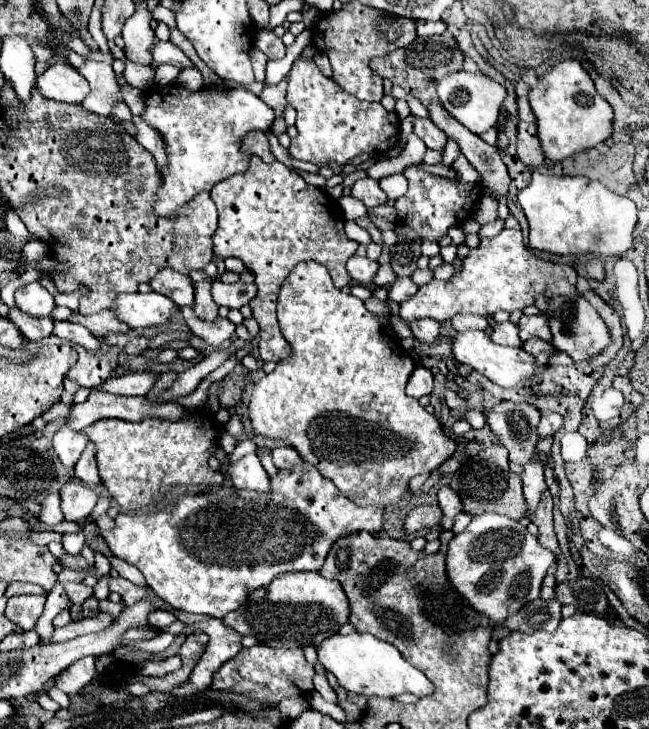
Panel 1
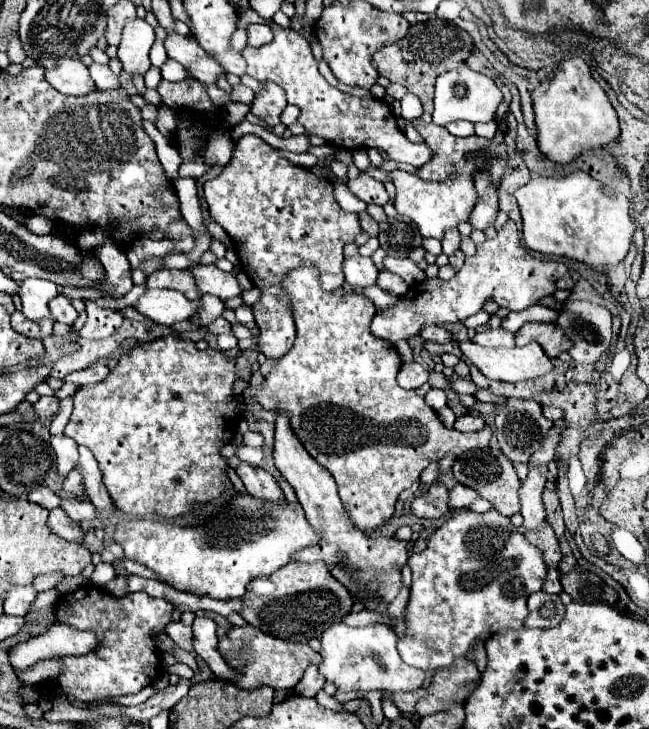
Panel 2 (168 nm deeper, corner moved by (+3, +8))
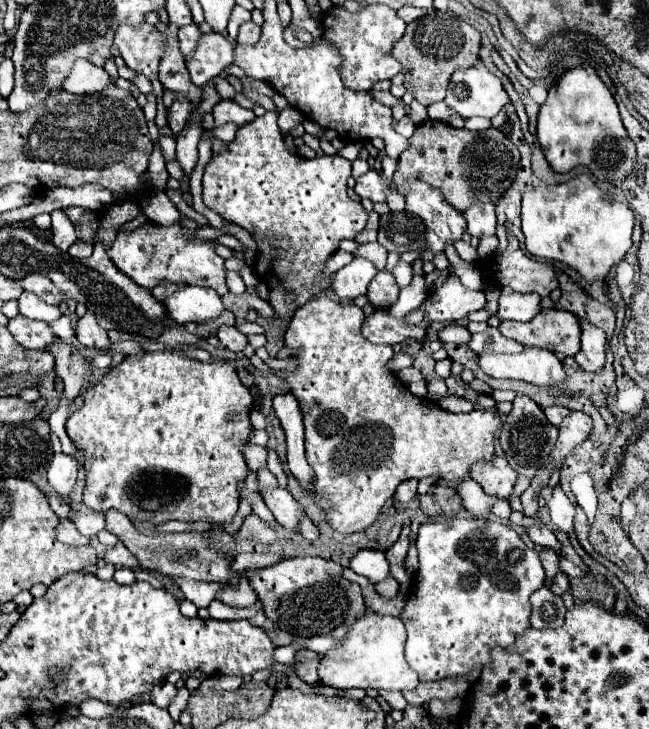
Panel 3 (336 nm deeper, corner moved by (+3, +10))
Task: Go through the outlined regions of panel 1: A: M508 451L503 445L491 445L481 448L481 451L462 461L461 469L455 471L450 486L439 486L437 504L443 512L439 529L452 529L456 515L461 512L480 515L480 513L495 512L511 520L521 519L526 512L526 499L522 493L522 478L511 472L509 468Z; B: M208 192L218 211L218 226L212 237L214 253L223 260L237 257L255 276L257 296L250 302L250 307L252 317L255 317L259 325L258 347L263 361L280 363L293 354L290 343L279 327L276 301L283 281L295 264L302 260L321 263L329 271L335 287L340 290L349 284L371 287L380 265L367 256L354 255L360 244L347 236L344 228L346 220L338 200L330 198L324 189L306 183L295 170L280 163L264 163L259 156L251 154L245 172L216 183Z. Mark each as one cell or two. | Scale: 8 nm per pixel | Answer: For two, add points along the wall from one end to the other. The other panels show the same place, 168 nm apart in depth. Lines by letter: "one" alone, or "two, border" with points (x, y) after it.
A: two, border (450, 486), (461, 500), (463, 511)
B: two, border (353, 253), (345, 264), (347, 274), (352, 283)

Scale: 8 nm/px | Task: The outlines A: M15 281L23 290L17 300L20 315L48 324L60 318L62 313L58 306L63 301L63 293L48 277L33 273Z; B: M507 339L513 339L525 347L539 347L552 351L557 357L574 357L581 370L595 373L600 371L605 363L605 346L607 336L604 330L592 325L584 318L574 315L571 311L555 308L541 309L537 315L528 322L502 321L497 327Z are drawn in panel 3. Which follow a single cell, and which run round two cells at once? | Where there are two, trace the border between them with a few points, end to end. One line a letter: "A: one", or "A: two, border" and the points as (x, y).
A: two, border (23, 291), (30, 290), (48, 303), (57, 306)
B: two, border (582, 318), (580, 320), (580, 346), (574, 356)

